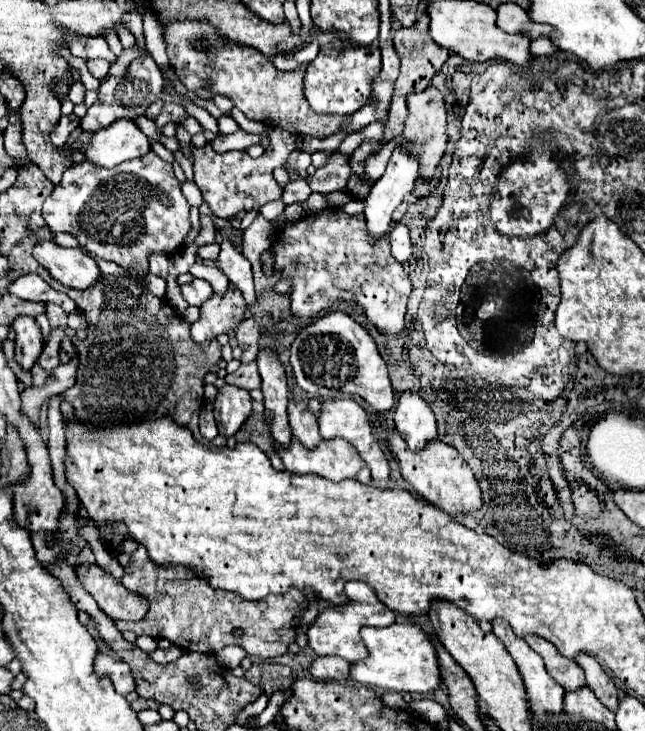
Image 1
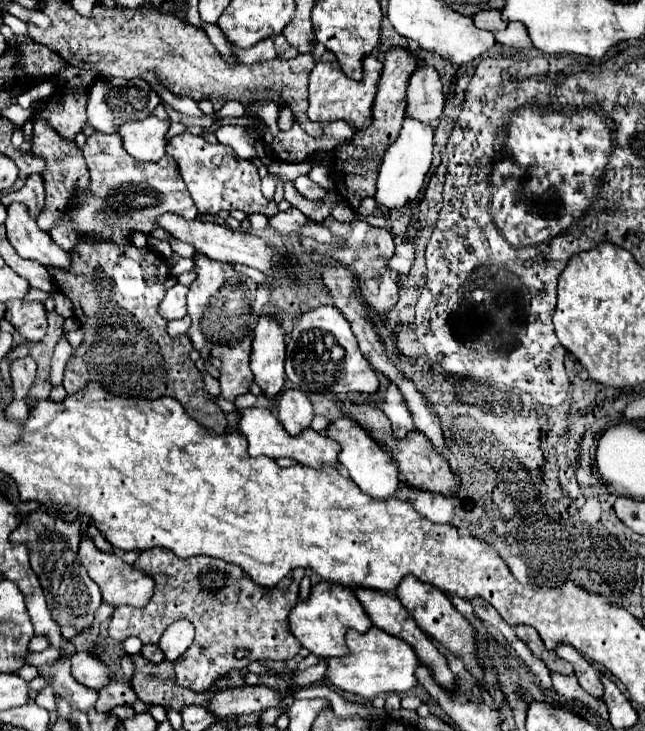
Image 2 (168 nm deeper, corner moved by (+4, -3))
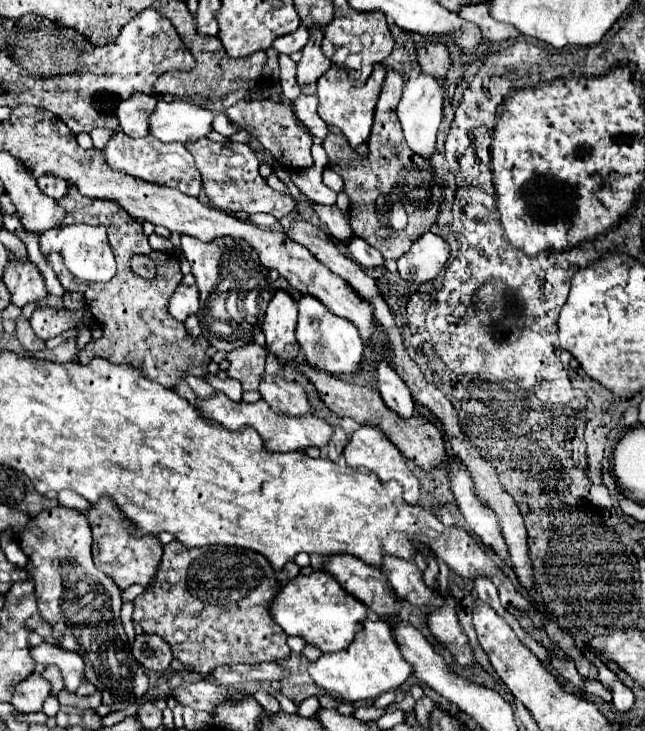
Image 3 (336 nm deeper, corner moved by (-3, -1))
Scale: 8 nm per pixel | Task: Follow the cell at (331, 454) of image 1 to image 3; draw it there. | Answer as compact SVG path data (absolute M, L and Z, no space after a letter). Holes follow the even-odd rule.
M217 393L213 399L199 399L199 411L203 413L203 417L215 421L215 423L221 423L223 427L227 429L241 429L241 427L253 427L263 443L265 443L265 449L267 451L273 451L273 453L285 453L285 451L299 451L299 449L307 449L307 447L319 447L323 449L331 437L333 437L333 427L321 419L321 417L315 417L315 415L307 415L307 417L283 417L275 411L269 409L269 405L261 399L257 403L235 403L231 401L227 395L223 393Z

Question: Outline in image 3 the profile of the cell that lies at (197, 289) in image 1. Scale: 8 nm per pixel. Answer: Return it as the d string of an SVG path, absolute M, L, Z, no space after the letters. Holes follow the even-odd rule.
M179 285L175 293L169 297L167 311L177 321L185 321L189 315L197 313L197 309L199 309L199 293L195 287Z

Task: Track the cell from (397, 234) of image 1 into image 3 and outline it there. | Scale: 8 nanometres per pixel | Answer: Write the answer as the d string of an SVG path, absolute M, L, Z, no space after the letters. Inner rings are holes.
M427 231L411 245L403 257L397 259L399 275L411 283L427 283L441 271L447 257L447 243L439 235Z

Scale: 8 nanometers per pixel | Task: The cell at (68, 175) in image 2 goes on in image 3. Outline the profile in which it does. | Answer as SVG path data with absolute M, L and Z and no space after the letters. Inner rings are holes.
M73 185L69 187L67 195L57 203L67 211L63 225L71 225L71 223L105 225L117 261L115 277L105 283L87 283L87 281L71 283L71 273L67 271L63 261L49 261L51 269L59 277L65 291L81 293L87 309L103 329L103 337L95 343L89 343L79 353L79 363L87 365L95 357L107 359L115 365L125 363L139 369L139 373L145 379L161 383L167 389L175 389L187 375L205 379L207 365L209 365L205 349L209 347L209 341L205 337L189 337L183 329L183 323L175 321L167 313L167 299L183 279L179 271L179 261L173 257L159 259L157 275L153 279L143 279L131 271L131 257L137 253L155 253L155 251L149 247L147 235L143 233L141 225L135 219L129 219L127 211L123 211L115 201L85 197ZM89 203L91 203L91 211L89 211Z

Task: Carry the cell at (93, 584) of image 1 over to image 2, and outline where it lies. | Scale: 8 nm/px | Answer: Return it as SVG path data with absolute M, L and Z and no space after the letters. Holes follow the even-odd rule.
M88 535L82 537L80 541L80 551L78 551L78 557L80 557L80 563L86 567L90 579L100 587L102 591L102 597L104 597L104 603L110 603L114 607L120 607L120 605L134 605L134 607L144 607L152 593L154 593L154 579L142 571L142 569L136 569L134 565L128 565L122 561L120 555L116 553L104 553L100 551L92 539Z

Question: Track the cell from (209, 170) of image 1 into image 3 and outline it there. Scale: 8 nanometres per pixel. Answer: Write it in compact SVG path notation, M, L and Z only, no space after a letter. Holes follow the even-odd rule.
M207 137L187 143L187 151L195 157L195 165L201 171L203 179L203 191L207 193L211 207L221 211L245 211L249 215L253 213L271 213L273 217L281 219L289 215L295 209L295 201L289 195L273 191L267 181L259 174L260 162L255 153L249 151L249 145L245 143L217 143Z

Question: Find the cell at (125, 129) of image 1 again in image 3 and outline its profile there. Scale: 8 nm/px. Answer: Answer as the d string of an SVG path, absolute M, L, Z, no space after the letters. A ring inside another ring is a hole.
M159 101L151 119L149 135L161 143L191 143L211 131L213 113L189 101Z

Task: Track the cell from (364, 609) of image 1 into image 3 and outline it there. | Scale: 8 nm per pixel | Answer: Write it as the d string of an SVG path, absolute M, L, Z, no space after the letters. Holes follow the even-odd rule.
M313 571L311 575L295 577L295 581L289 581L281 589L279 597L271 605L271 615L287 635L303 637L309 645L321 649L323 653L331 653L345 649L353 641L353 635L363 629L367 607L359 599L351 597L333 575Z

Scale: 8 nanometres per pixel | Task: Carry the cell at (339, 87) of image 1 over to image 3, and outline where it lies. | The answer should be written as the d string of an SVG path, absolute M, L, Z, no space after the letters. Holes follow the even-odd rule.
M379 63L373 67L371 77L367 79L367 83L363 87L353 87L347 81L347 75L343 69L339 69L337 65L331 65L329 71L325 75L319 77L317 81L317 97L319 97L319 117L329 125L339 129L349 145L359 153L365 155L367 153L367 137L371 133L371 125L373 125L373 109L379 97L379 89L383 85L383 77L385 77L385 65Z

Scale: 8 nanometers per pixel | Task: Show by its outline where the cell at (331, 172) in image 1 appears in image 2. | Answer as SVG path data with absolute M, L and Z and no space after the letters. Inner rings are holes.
M300 177L294 181L294 187L296 187L306 199L310 199L310 201L320 201L320 199L324 199L324 195L326 195L326 191L324 191L320 185L316 185L316 183L312 183L312 181L300 181Z

